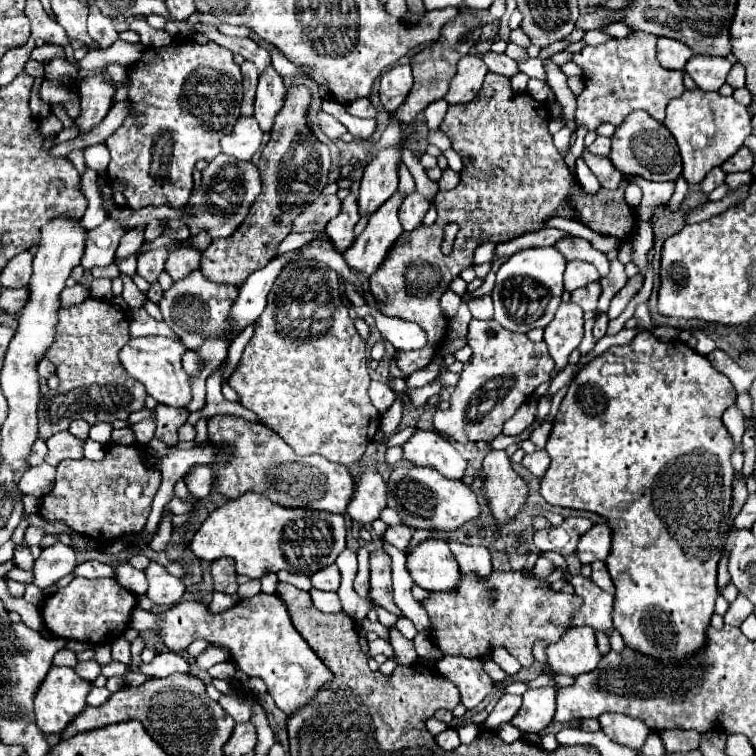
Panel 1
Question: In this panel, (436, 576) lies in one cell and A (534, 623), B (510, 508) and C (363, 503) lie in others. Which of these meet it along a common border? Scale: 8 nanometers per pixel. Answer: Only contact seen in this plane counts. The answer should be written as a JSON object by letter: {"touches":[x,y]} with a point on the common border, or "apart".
{"A":{"touches":[448,591]},"B":"apart","C":"apart"}

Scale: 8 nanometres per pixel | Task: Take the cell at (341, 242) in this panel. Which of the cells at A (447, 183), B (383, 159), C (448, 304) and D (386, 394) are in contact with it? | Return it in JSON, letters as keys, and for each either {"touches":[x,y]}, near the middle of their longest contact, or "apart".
{"A":"apart","B":{"touches":[357,209]},"C":"apart","D":"apart"}

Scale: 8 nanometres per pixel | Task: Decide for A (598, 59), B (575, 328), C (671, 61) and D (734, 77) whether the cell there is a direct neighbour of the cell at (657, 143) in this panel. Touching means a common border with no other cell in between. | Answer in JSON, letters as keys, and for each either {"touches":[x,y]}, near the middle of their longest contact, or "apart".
{"A":{"touches":[642,110]},"B":"apart","C":"apart","D":"apart"}

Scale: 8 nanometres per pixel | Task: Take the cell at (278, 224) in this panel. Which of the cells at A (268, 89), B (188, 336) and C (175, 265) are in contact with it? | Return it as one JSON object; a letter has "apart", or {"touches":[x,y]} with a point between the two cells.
{"A":{"touches":[278,111]},"B":{"touches":[215,282]},"C":{"touches":[200,259]}}

